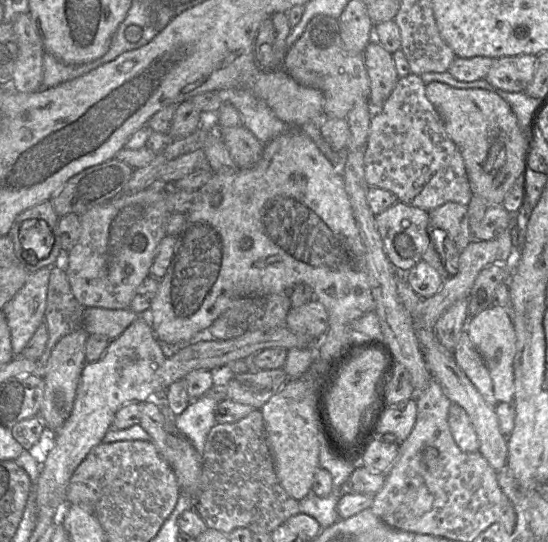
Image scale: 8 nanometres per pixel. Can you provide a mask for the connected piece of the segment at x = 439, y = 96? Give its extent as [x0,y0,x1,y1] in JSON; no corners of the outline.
[425,81,525,206]

